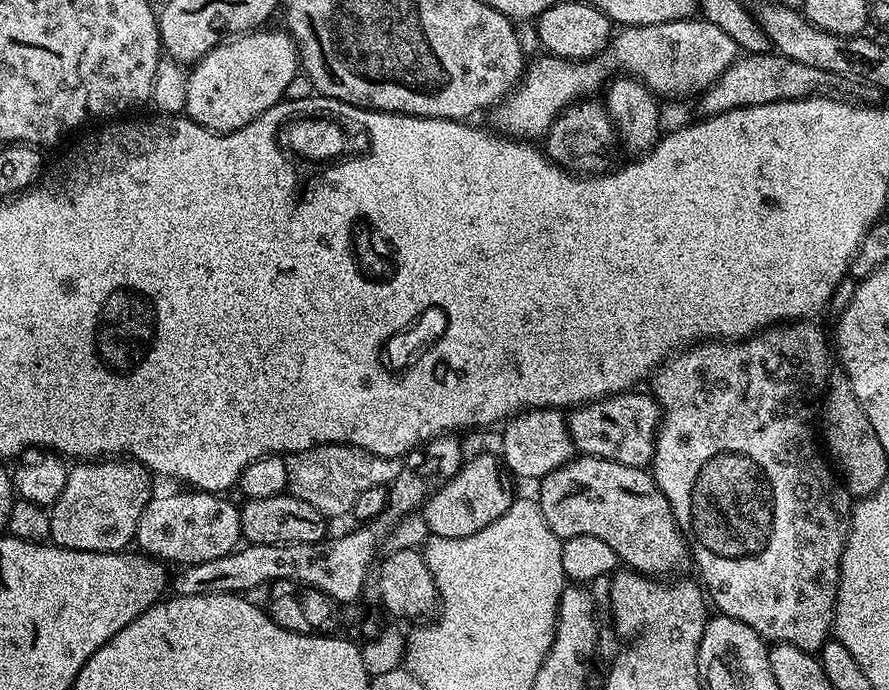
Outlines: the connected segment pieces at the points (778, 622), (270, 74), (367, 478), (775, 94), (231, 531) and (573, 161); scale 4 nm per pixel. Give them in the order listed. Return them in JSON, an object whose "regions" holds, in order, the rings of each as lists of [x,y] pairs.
{"regions":[[[[805,318],[763,329],[755,336],[742,340],[697,342],[675,353],[671,359],[661,364],[650,380],[651,395],[656,397],[662,413],[660,429],[656,432],[656,449],[652,455],[650,471],[656,479],[658,490],[666,494],[670,510],[674,510],[674,518],[678,522],[680,533],[688,544],[691,563],[694,568],[696,564],[697,570],[700,571],[699,579],[715,611],[730,618],[738,618],[738,622],[744,622],[746,626],[753,628],[765,642],[798,646],[804,652],[816,654],[828,643],[834,632],[840,563],[848,541],[848,527],[852,524],[854,497],[845,490],[841,477],[826,459],[817,429],[814,427],[818,420],[818,405],[828,384],[830,340],[829,337],[828,340],[824,337],[824,332],[818,325],[812,323],[816,322]]],[[[253,30],[226,40],[196,61],[188,72],[186,86],[184,112],[188,119],[211,132],[236,132],[289,95],[288,87],[295,82],[300,68],[296,43],[287,31],[264,31],[268,30]]],[[[320,444],[287,458],[287,493],[309,502],[327,519],[348,516],[359,495],[373,486],[389,487],[402,470],[402,458],[386,459],[353,444]]],[[[775,51],[744,54],[719,76],[711,88],[704,89],[699,97],[701,113],[704,116],[717,116],[735,108],[762,106],[783,100],[801,100],[804,96],[827,89],[824,87],[828,83],[830,77],[827,72],[814,70],[814,66],[806,66],[802,62],[794,62]]],[[[184,491],[188,492],[172,492],[169,496],[153,495],[138,520],[135,547],[161,562],[175,566],[210,562],[237,551],[242,540],[239,507],[235,503],[232,505],[224,494]]],[[[586,98],[564,109],[550,126],[544,142],[543,151],[559,168],[581,176],[599,176],[609,171],[612,151],[618,148],[616,128],[608,117],[608,109],[596,98]]]]}

